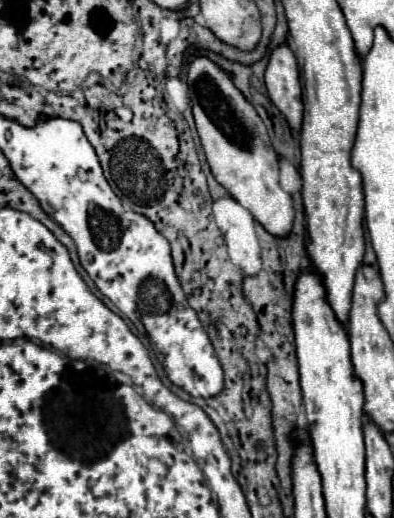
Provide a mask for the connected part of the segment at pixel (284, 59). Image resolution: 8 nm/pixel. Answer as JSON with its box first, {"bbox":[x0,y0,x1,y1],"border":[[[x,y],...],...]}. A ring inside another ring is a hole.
{"bbox":[265,44,303,132],"border":[[[281,44],[273,50],[265,72],[265,84],[271,102],[287,118],[291,130],[299,132],[303,120],[299,66],[287,44]]]}

